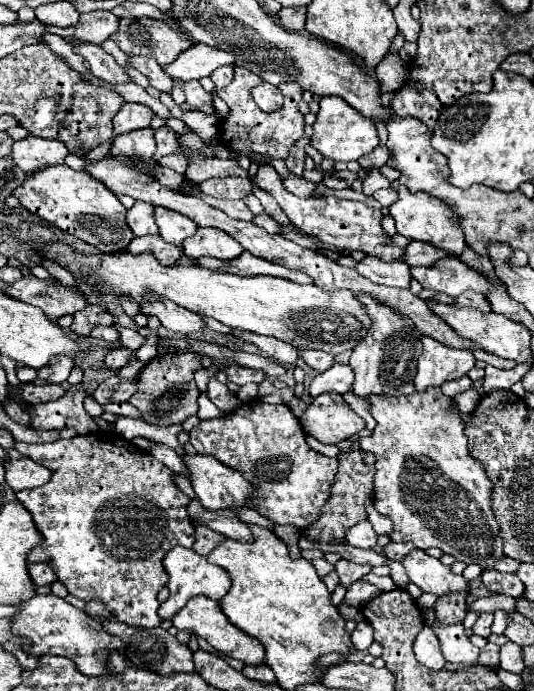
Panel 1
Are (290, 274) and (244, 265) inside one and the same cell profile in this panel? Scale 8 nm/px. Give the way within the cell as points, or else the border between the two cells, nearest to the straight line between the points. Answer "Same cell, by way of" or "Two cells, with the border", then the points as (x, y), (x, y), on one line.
Same cell, by way of (267, 269)

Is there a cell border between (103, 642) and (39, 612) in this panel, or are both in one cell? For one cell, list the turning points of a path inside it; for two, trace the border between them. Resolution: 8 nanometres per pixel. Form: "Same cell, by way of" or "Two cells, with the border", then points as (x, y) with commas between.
Same cell, by way of (49, 626), (40, 620)

